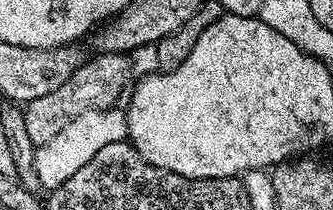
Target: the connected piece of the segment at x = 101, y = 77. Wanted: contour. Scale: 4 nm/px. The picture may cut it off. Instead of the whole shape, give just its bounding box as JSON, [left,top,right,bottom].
[24,53,131,148]

